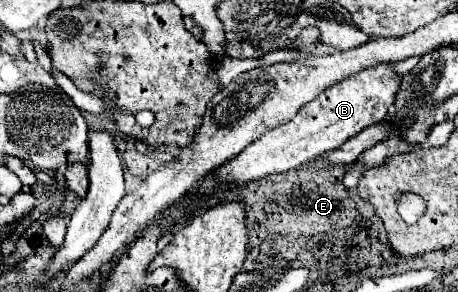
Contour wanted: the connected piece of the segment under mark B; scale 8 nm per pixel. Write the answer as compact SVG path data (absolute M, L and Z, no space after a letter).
M380 64L370 70L362 70L356 76L334 84L332 88L324 90L316 100L308 102L298 110L294 120L274 130L268 130L248 148L244 148L238 156L230 158L216 170L216 176L222 178L224 184L238 186L250 180L260 180L268 174L286 172L298 168L306 162L320 158L324 152L332 148L340 148L350 136L356 136L364 128L378 124L386 118L388 110L396 100L396 92L400 88L400 74L394 72L392 64Z

